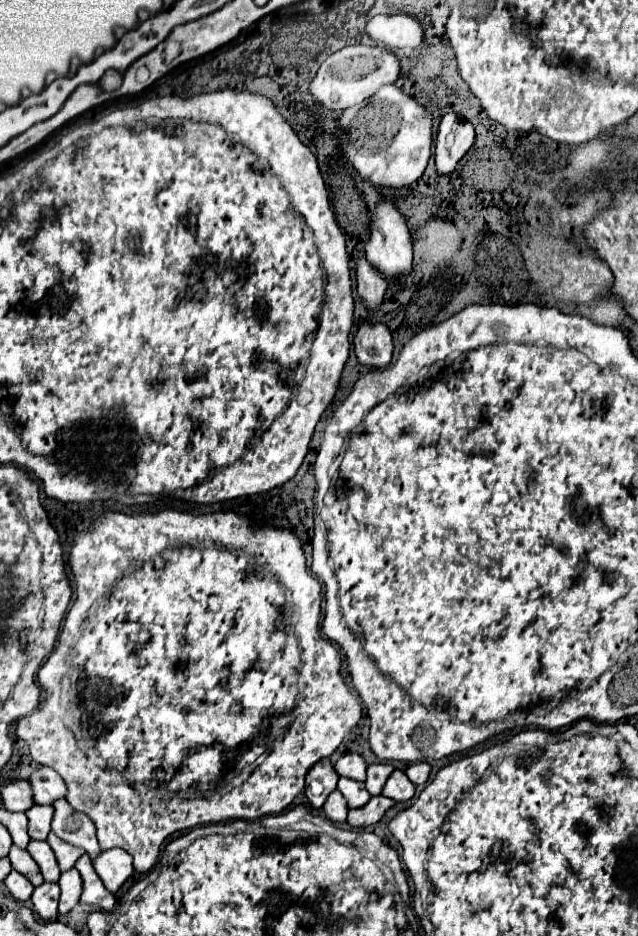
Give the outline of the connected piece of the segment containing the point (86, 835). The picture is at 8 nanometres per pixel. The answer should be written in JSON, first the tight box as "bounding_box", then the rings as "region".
{"bounding_box":[52,799,100,859],"region":[[[58,799],[54,809],[52,831],[70,845],[82,847],[92,859],[96,859],[100,855],[100,845],[92,819],[86,813],[76,811],[70,803],[66,803],[66,799]]]}

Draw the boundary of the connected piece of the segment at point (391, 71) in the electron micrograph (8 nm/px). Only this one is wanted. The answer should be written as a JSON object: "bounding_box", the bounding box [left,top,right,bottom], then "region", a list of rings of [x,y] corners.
{"bounding_box":[310,45,400,109],"region":[[[352,45],[332,53],[318,69],[316,77],[310,83],[310,95],[326,109],[348,109],[356,103],[362,103],[372,93],[380,89],[380,85],[394,83],[398,79],[400,65],[394,53],[378,47],[366,45]]]}

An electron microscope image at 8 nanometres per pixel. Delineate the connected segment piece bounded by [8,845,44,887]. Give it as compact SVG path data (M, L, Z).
M12 845L8 859L10 859L12 867L14 867L18 873L22 873L24 877L28 877L28 881L30 881L34 887L38 887L38 885L44 883L44 877L40 875L38 865L36 865L36 861L32 859L32 855L30 855L28 851L24 851L24 849Z

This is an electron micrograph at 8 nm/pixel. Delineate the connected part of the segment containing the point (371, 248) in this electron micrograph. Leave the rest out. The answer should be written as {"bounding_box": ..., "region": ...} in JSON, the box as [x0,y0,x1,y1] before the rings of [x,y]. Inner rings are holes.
{"bounding_box":[366,201,412,281],"region":[[[388,201],[378,203],[376,217],[370,225],[370,241],[366,245],[366,259],[372,267],[376,267],[382,273],[386,281],[398,279],[400,275],[406,275],[412,271],[412,241],[410,241],[408,227],[402,215],[398,213],[398,209]]]}

